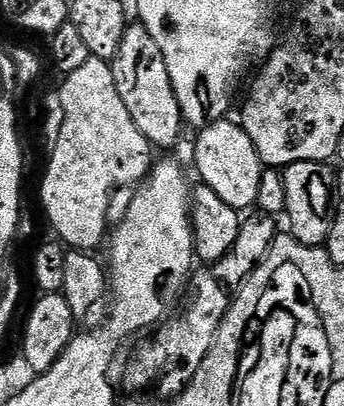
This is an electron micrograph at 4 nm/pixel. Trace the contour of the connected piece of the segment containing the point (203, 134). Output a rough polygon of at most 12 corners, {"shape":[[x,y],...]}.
{"shape":[[226,118],[196,133],[200,183],[227,206],[253,208],[263,165]]}

